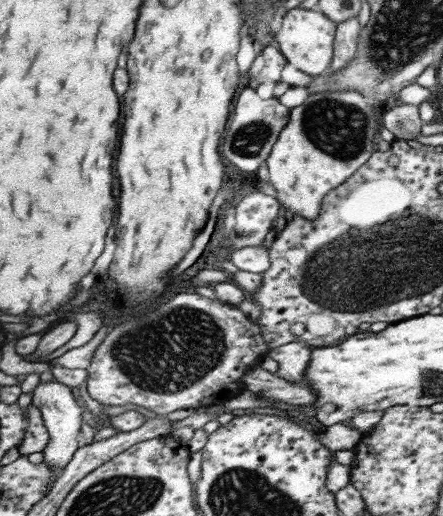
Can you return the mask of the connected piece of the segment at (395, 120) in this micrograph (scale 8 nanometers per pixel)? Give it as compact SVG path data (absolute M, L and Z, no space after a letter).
M398 104L383 112L381 126L388 129L398 140L412 140L419 134L423 121L418 118L418 108L413 105Z

